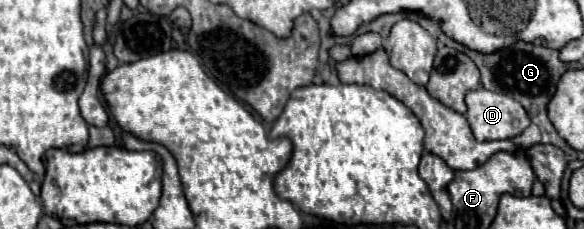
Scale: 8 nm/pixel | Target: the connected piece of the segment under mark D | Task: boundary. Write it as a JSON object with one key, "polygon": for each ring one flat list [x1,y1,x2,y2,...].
{"polygon":[[484,88,468,92,466,106,466,120,474,138,480,142,514,138,530,124,524,108,516,100]]}

